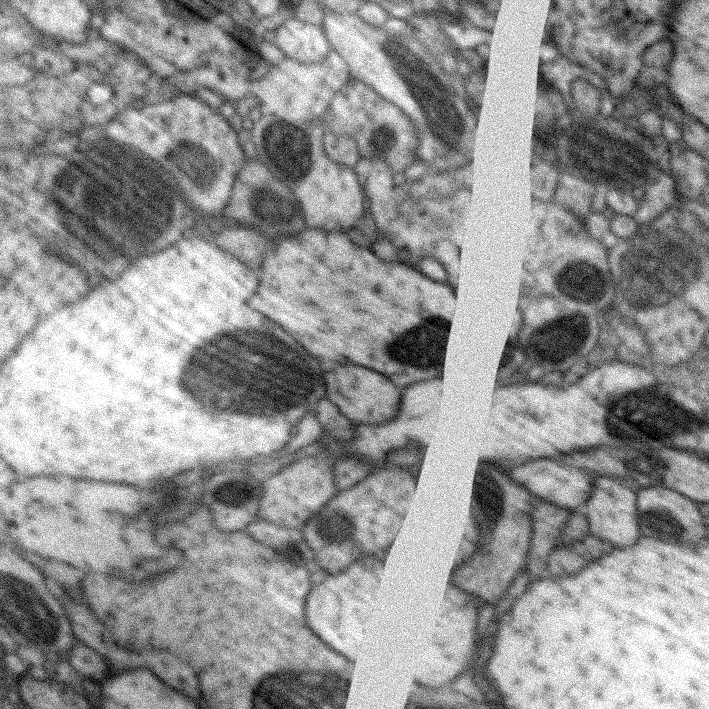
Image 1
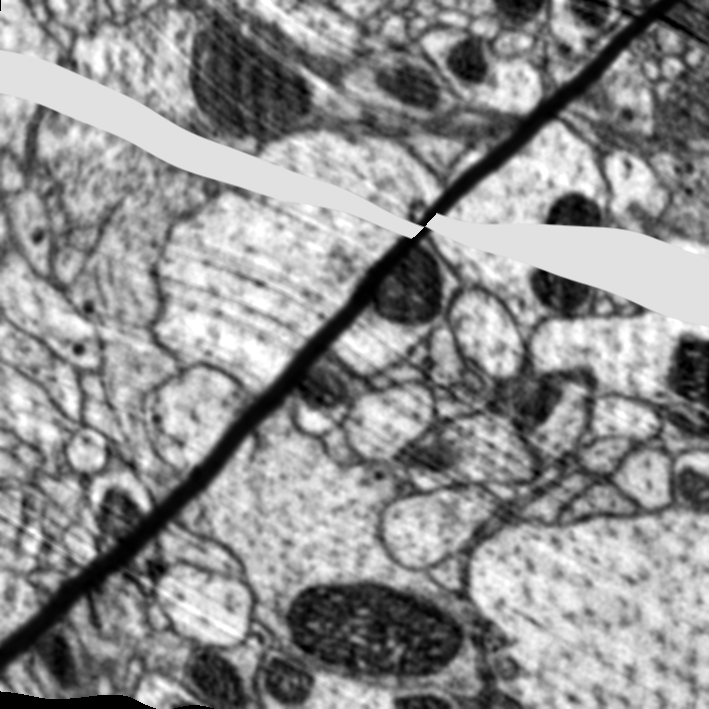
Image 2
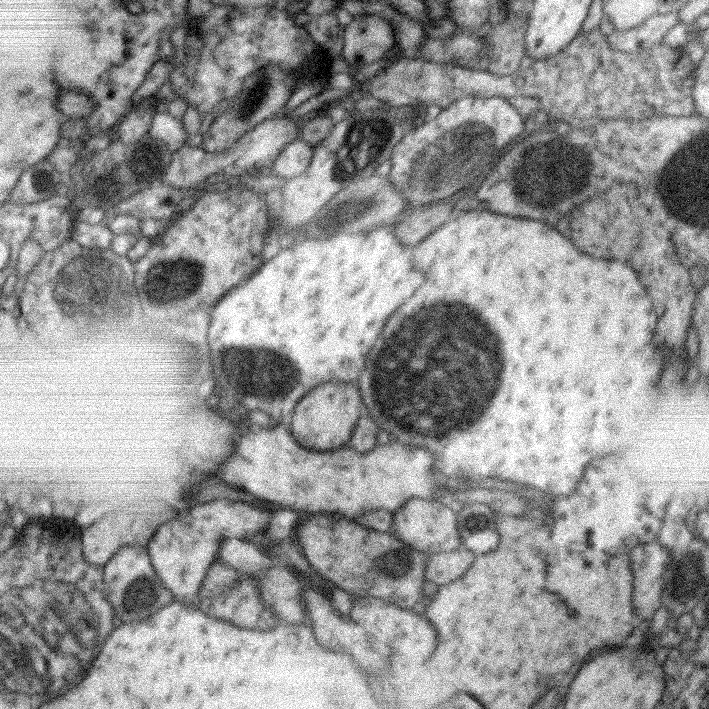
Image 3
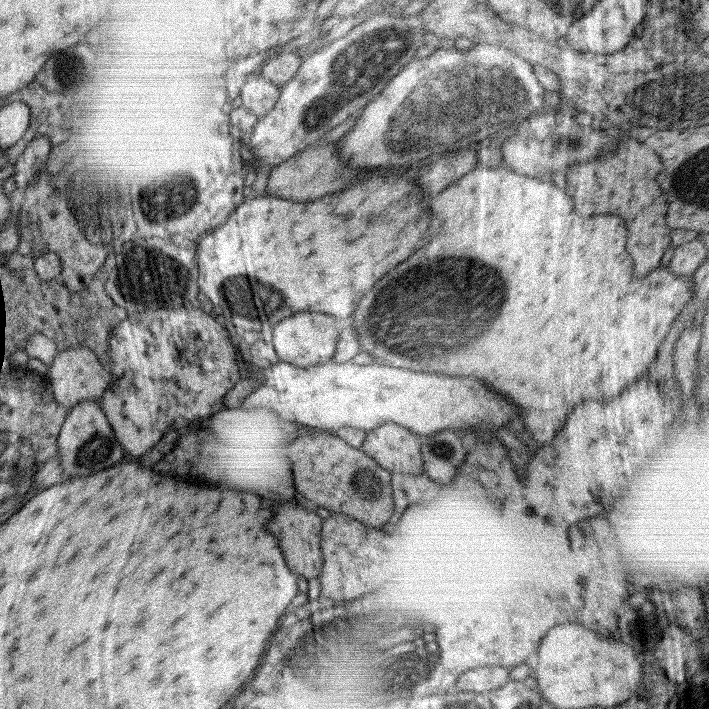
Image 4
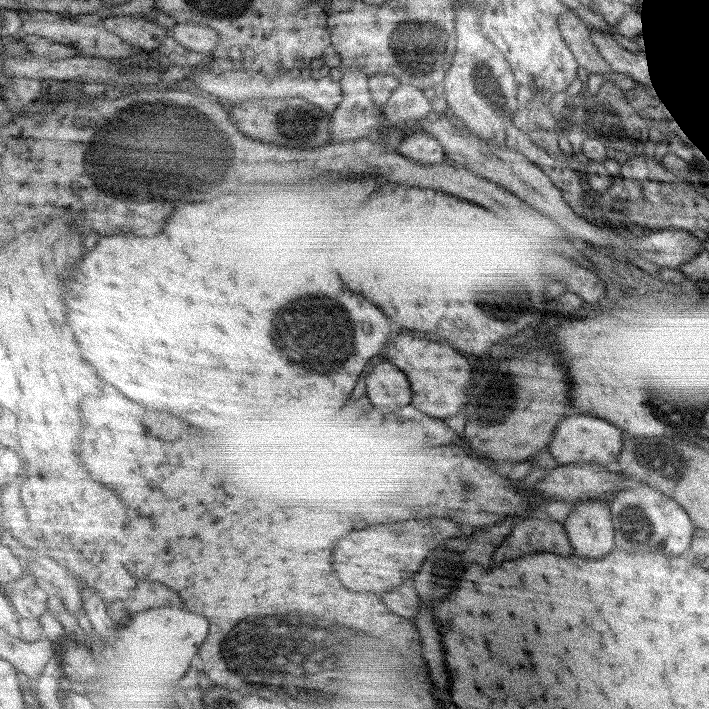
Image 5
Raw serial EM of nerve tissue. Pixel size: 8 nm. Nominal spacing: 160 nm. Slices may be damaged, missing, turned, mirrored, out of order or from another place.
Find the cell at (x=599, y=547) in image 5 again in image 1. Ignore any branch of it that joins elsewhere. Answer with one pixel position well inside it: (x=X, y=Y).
(x=610, y=515)

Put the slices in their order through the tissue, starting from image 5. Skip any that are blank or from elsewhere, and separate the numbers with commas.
5, 2, 1, 3, 4

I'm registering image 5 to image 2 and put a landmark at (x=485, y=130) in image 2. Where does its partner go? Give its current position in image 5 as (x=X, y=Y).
(x=375, y=171)

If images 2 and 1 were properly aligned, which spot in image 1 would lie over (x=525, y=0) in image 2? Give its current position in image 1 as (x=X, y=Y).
(x=380, y=134)

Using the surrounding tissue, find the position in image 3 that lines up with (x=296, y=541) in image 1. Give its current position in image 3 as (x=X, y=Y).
(x=421, y=571)

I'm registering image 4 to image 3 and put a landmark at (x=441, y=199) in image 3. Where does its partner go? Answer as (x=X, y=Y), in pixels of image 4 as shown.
(x=450, y=148)

